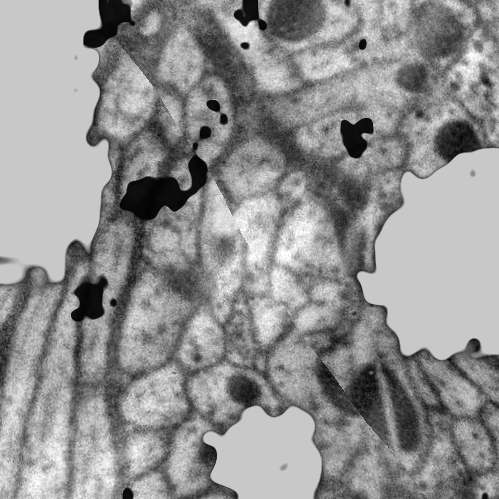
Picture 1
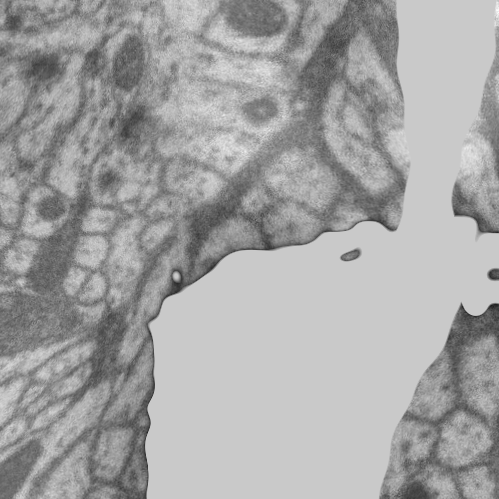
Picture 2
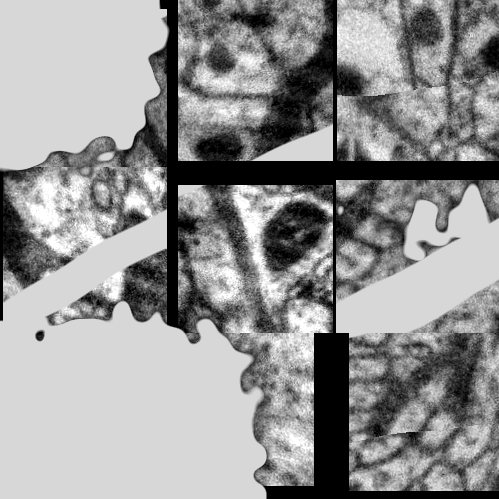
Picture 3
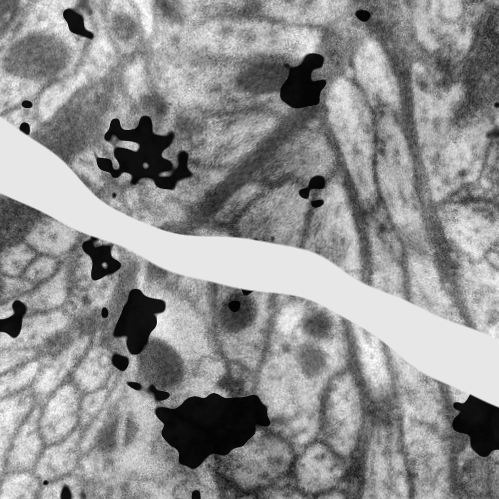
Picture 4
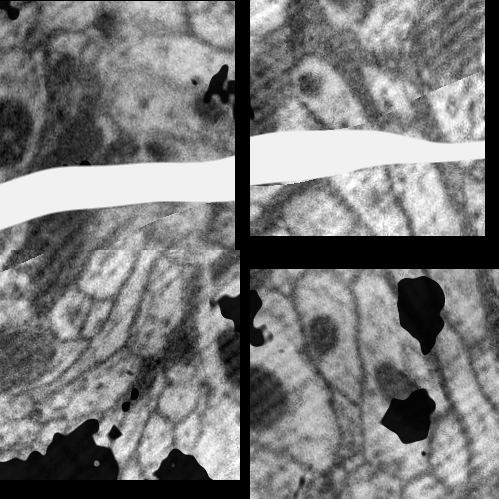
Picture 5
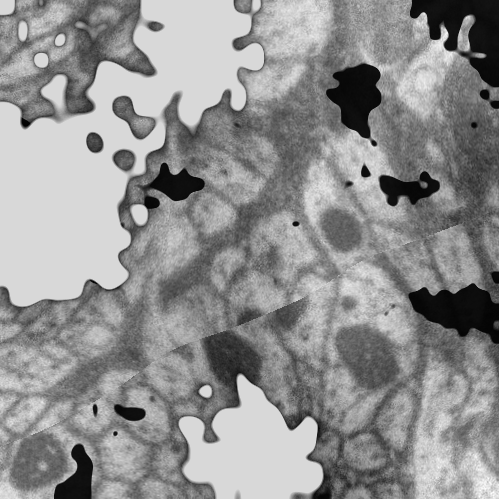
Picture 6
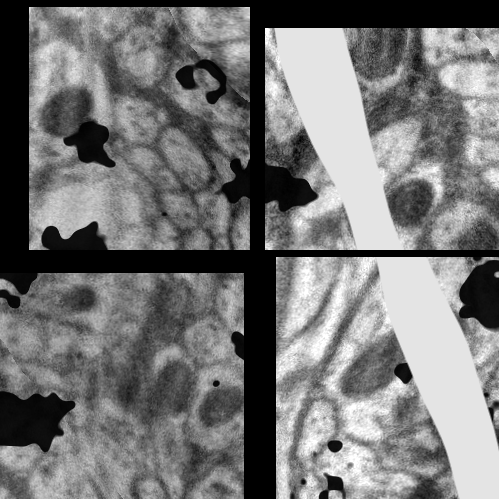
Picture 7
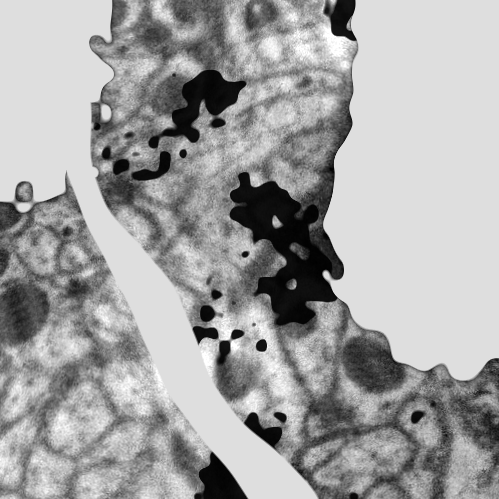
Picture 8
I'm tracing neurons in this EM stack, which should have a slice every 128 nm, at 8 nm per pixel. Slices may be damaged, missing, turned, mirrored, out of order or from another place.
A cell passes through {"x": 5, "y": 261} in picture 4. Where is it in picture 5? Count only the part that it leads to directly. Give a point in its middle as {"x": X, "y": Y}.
{"x": 66, "y": 317}

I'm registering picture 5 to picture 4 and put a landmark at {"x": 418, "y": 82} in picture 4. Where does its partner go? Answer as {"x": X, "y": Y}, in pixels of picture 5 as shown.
{"x": 374, "y": 65}

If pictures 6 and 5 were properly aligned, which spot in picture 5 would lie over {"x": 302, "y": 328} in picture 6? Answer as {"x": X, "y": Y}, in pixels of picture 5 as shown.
{"x": 331, "y": 364}

